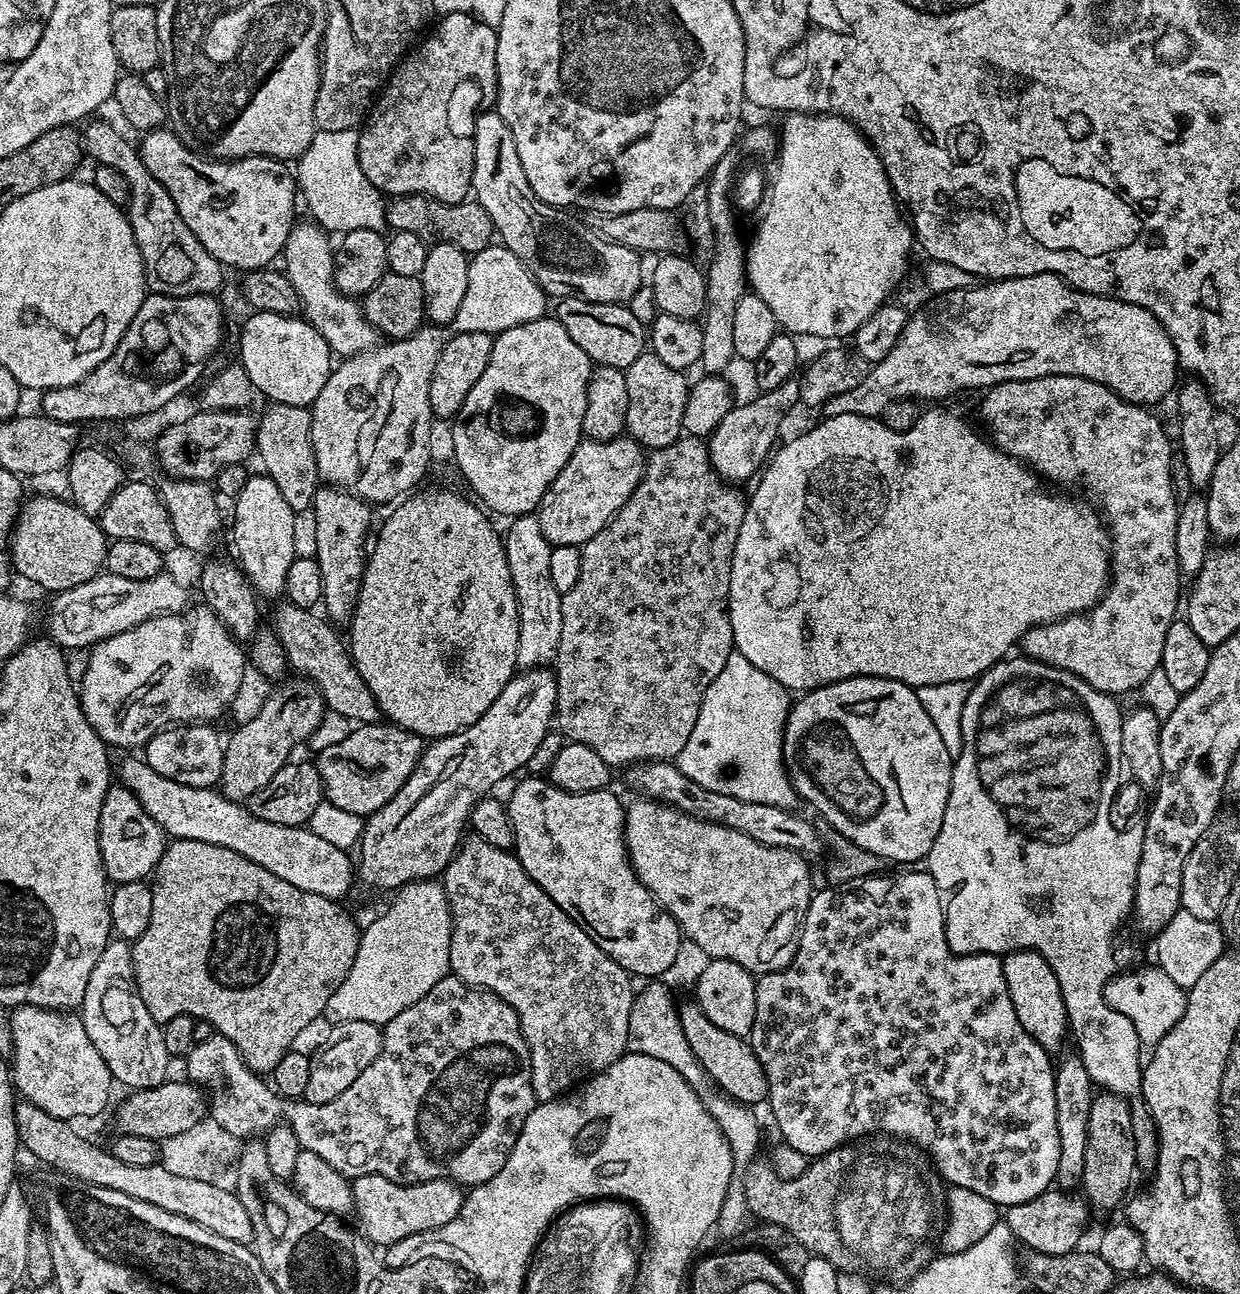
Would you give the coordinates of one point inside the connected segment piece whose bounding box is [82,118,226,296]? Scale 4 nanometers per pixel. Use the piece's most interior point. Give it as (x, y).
(175, 264)

